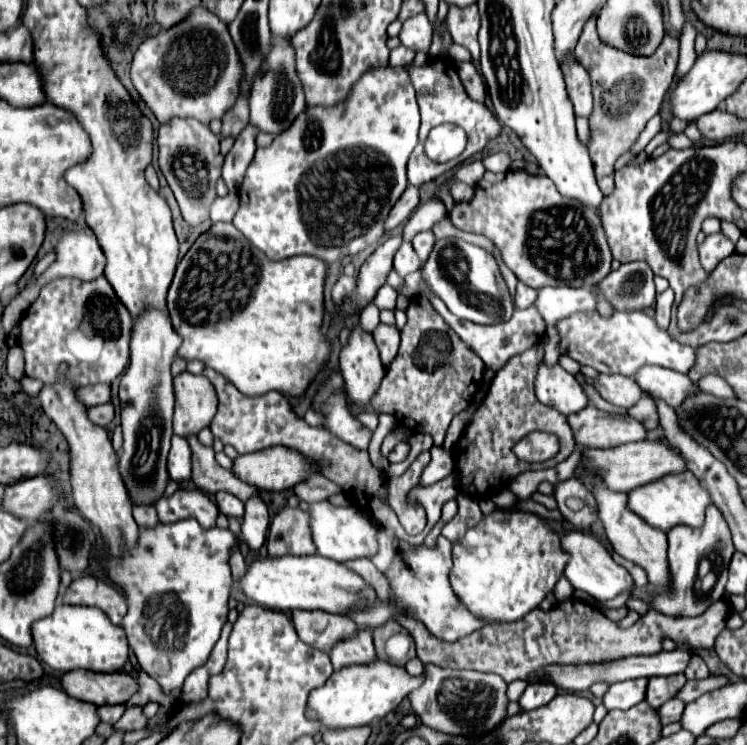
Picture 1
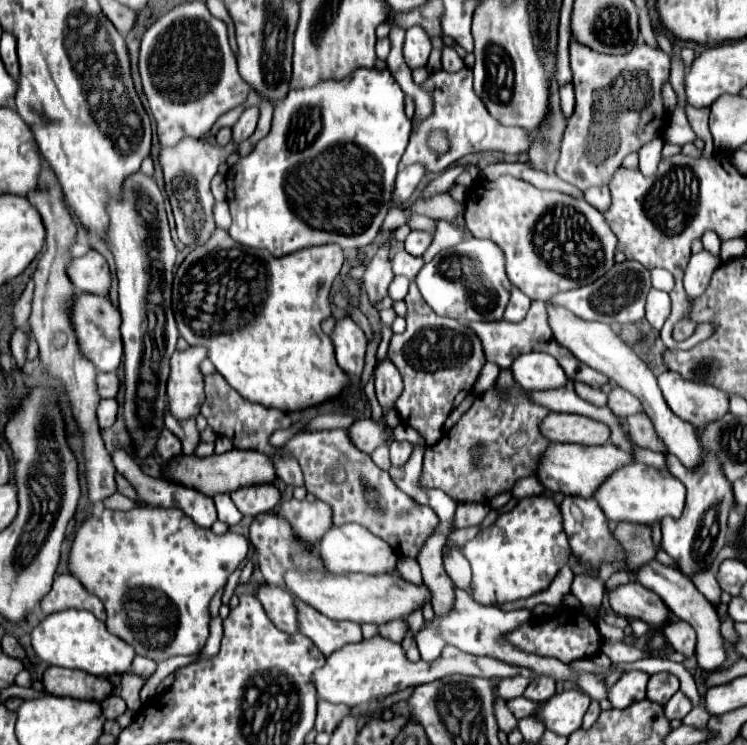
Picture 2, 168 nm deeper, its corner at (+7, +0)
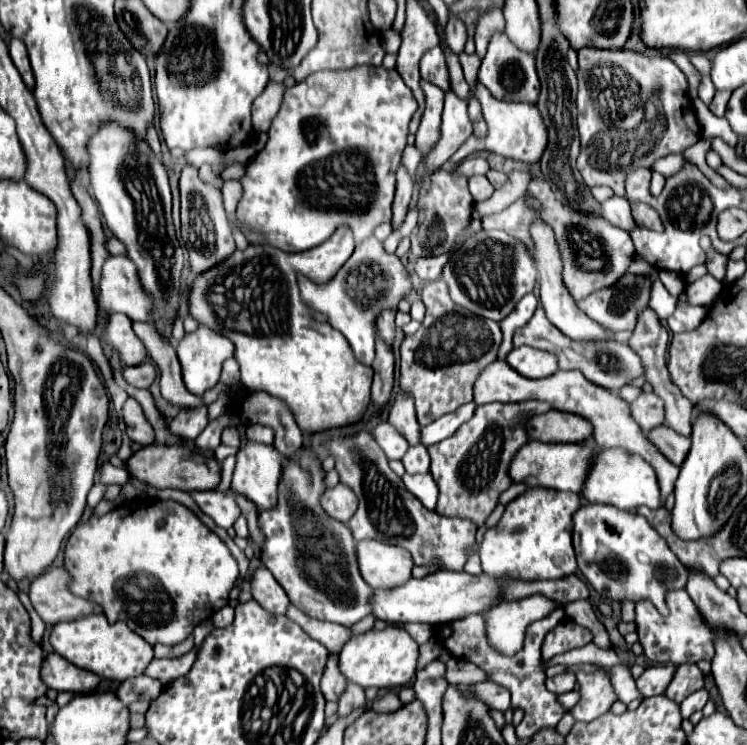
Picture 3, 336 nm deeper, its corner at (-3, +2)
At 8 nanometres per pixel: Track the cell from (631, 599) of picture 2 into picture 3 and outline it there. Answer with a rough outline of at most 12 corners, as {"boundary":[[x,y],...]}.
{"boundary":[[685,590],[669,616],[635,606],[645,656],[657,664],[713,660],[725,626],[711,626]]}

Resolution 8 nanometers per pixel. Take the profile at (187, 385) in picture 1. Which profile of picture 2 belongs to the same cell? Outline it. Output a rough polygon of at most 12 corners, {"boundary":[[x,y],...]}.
{"boundary":[[205,348],[175,350],[167,380],[169,412],[195,418],[205,400]]}

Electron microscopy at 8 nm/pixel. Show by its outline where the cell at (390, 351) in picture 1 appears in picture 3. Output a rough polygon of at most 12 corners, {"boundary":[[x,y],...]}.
{"boundary":[[399,392],[389,424],[409,446],[421,444],[413,398]]}

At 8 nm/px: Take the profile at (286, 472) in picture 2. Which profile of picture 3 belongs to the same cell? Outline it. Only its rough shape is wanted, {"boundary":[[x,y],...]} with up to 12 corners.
{"boundary":[[249,392],[239,416],[271,426],[273,446],[289,456],[303,434],[287,404],[267,392]]}

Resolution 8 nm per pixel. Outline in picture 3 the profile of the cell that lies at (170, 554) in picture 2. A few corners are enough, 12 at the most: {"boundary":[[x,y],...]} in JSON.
{"boundary":[[175,500],[77,524],[69,592],[149,644],[227,604],[237,560]]}

